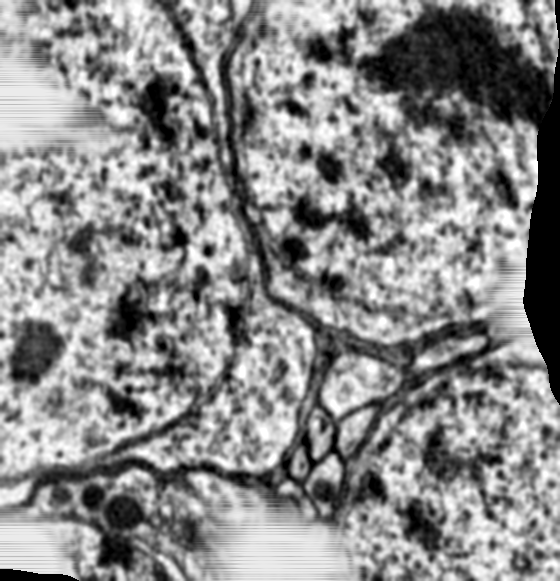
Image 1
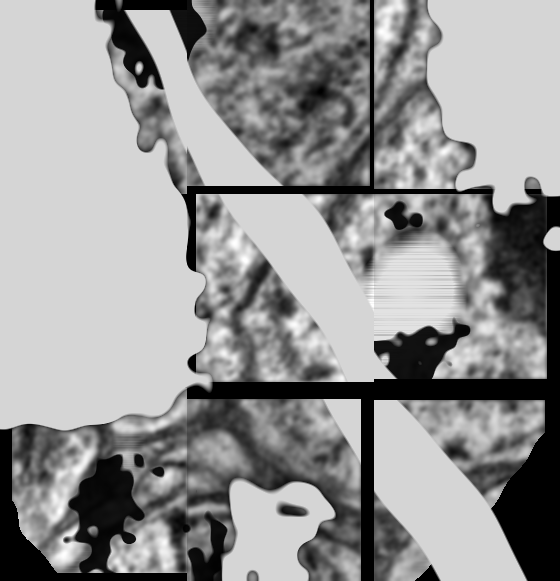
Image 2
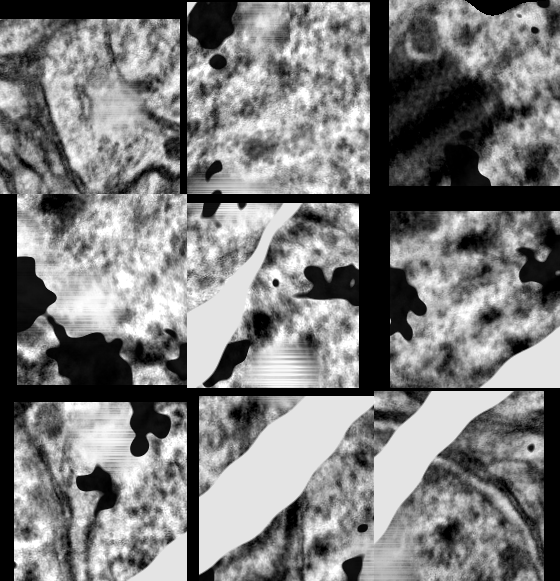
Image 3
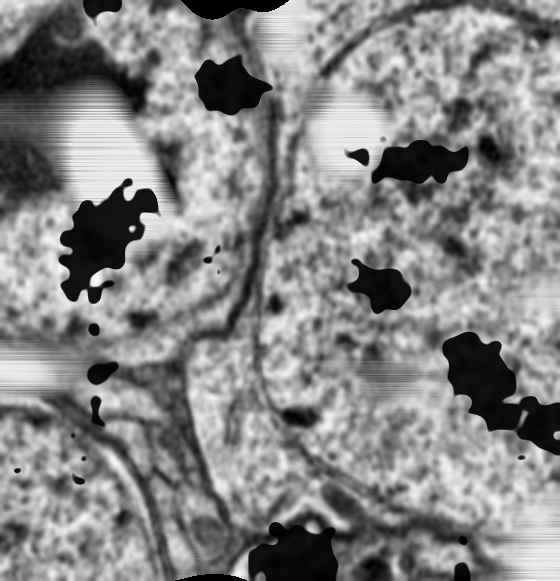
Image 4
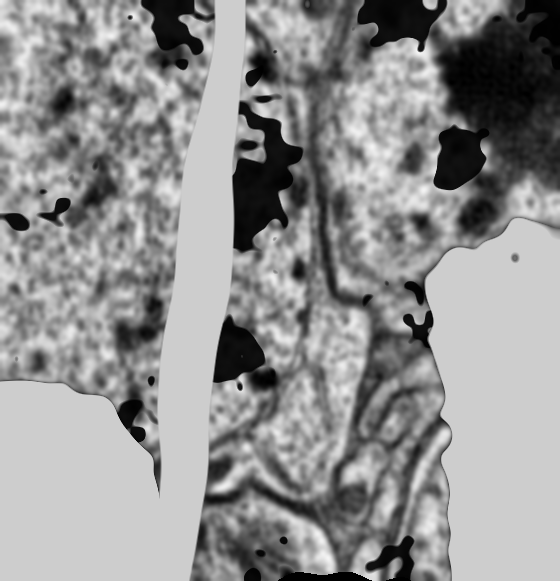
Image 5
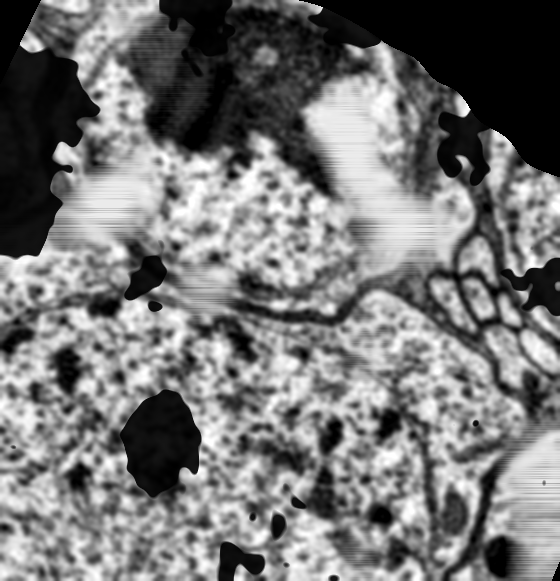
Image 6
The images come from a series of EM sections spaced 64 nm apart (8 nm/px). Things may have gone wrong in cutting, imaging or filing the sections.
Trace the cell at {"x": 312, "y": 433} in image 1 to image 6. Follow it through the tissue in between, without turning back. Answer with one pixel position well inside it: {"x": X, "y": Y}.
{"x": 478, "y": 297}

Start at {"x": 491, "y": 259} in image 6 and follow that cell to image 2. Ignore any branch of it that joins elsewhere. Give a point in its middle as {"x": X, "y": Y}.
{"x": 188, "y": 485}

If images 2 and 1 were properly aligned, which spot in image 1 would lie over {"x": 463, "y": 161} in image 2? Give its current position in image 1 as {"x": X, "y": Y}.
{"x": 319, "y": 68}

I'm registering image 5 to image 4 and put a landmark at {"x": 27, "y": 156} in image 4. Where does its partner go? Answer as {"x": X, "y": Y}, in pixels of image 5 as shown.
{"x": 556, "y": 137}

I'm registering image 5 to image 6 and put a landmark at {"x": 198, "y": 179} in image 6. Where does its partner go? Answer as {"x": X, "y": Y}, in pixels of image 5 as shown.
{"x": 422, "y": 109}

